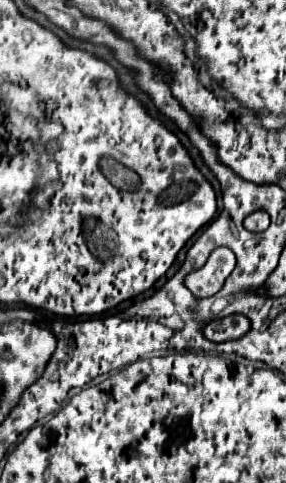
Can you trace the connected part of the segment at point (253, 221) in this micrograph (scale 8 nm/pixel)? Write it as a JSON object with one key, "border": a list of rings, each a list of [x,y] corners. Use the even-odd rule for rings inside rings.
{"border":[[[257,209],[257,211],[253,211],[251,215],[247,215],[247,217],[245,217],[243,225],[245,225],[245,229],[247,229],[247,231],[265,231],[265,229],[270,225],[269,213],[267,213],[267,211]]]}

